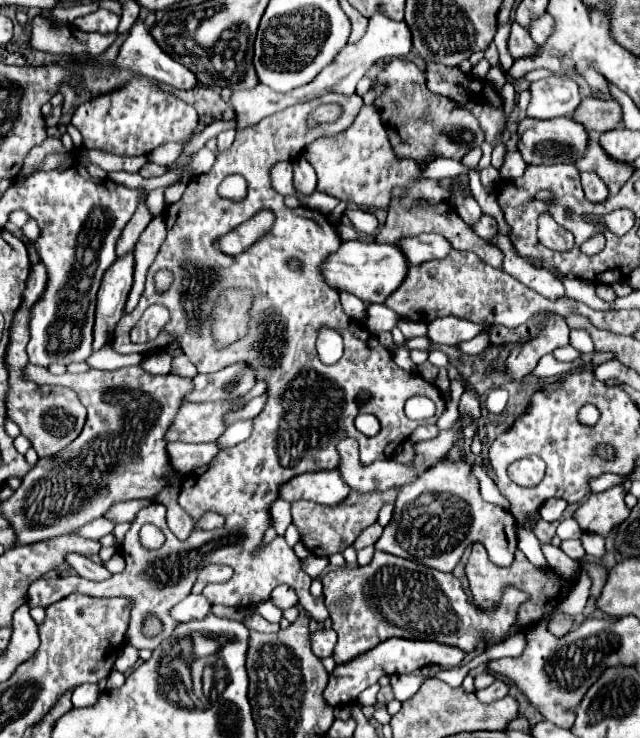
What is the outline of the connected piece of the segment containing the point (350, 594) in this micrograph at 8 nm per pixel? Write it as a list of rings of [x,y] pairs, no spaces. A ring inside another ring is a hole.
[[[375,552],[371,564],[359,568],[337,568],[323,576],[323,596],[339,640],[333,650],[337,664],[343,664],[379,642],[399,636],[433,640],[447,646],[473,650],[479,640],[503,640],[515,622],[517,608],[529,595],[517,588],[505,588],[499,606],[491,612],[479,610],[467,602],[461,582],[413,560]]]

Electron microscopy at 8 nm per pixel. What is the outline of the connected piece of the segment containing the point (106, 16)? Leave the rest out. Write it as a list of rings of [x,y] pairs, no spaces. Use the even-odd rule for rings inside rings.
[[[95,10],[87,16],[79,16],[73,20],[73,26],[83,30],[83,32],[99,32],[99,34],[111,34],[117,30],[119,24],[119,16],[111,10]]]

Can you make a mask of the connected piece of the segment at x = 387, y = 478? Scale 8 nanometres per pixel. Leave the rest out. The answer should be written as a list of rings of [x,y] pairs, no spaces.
[[[345,438],[339,446],[339,474],[343,480],[357,492],[387,490],[391,486],[403,486],[415,480],[419,472],[397,464],[395,460],[381,460],[369,466],[363,466],[359,460],[359,448],[353,438]]]

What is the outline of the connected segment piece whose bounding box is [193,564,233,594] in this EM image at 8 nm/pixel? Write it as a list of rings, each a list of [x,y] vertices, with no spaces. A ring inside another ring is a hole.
[[[218,564],[204,566],[193,586],[193,594],[201,594],[201,590],[211,582],[227,582],[231,576],[233,576],[233,570],[229,566]]]

